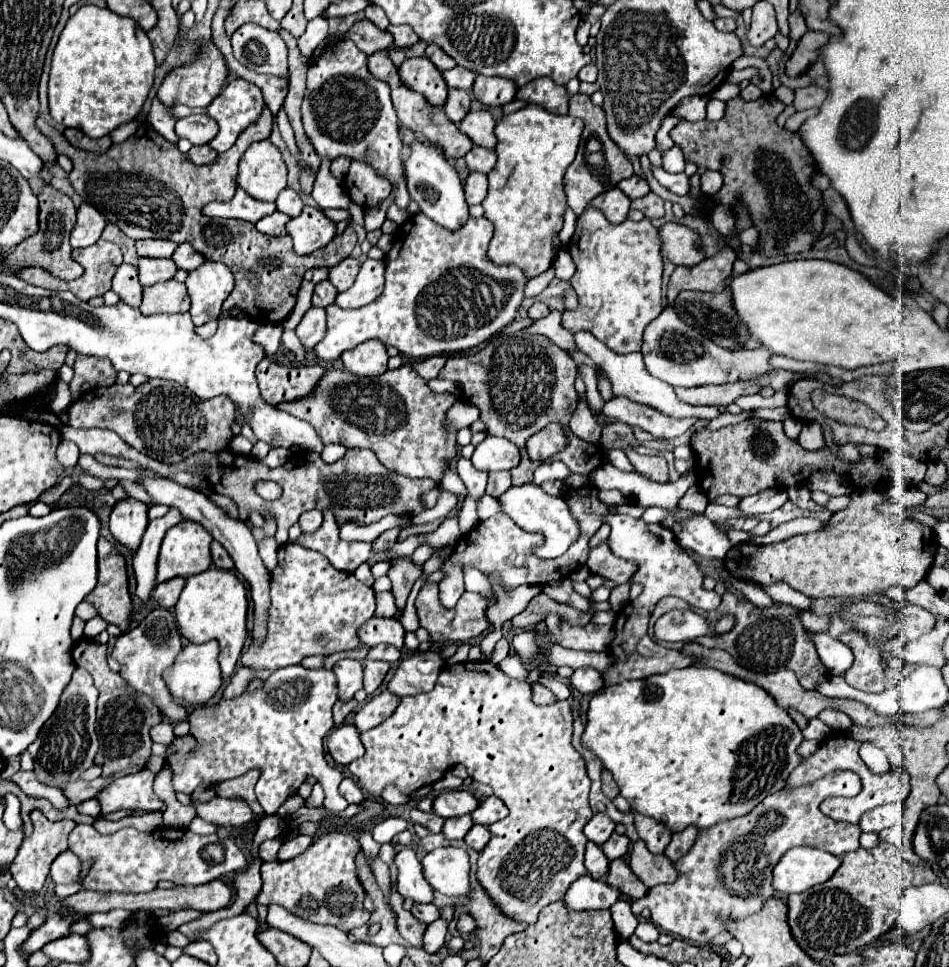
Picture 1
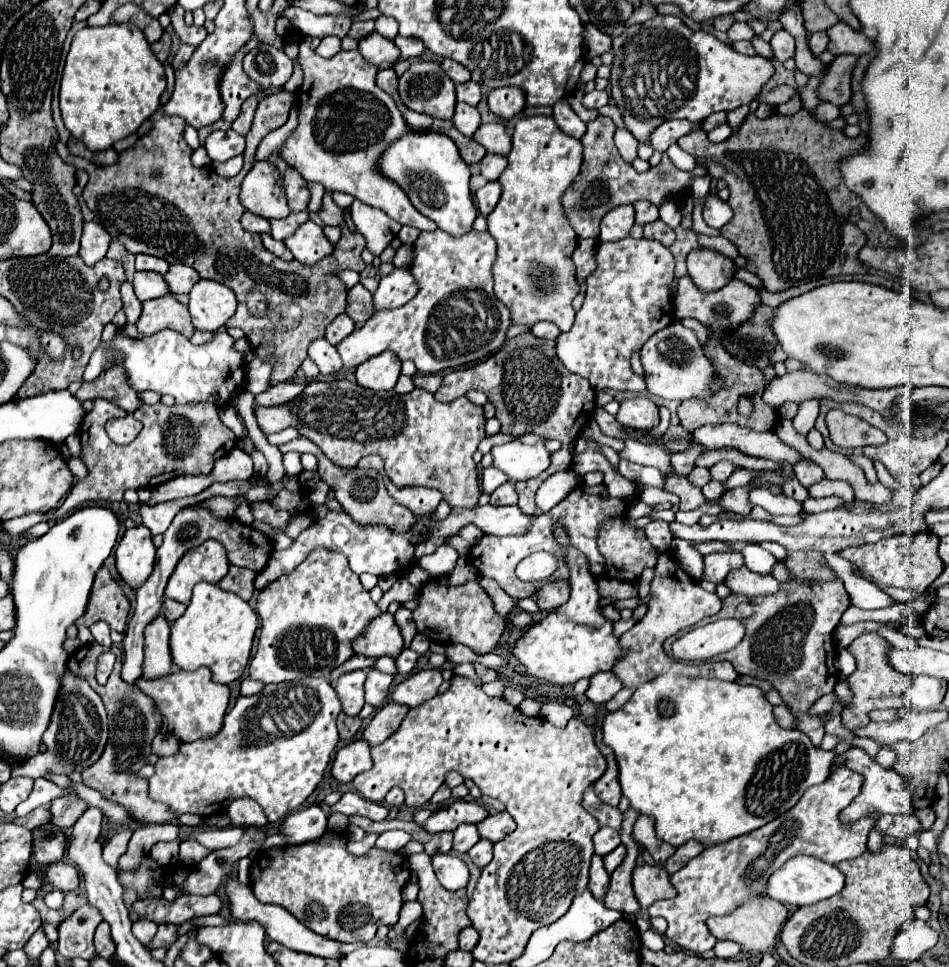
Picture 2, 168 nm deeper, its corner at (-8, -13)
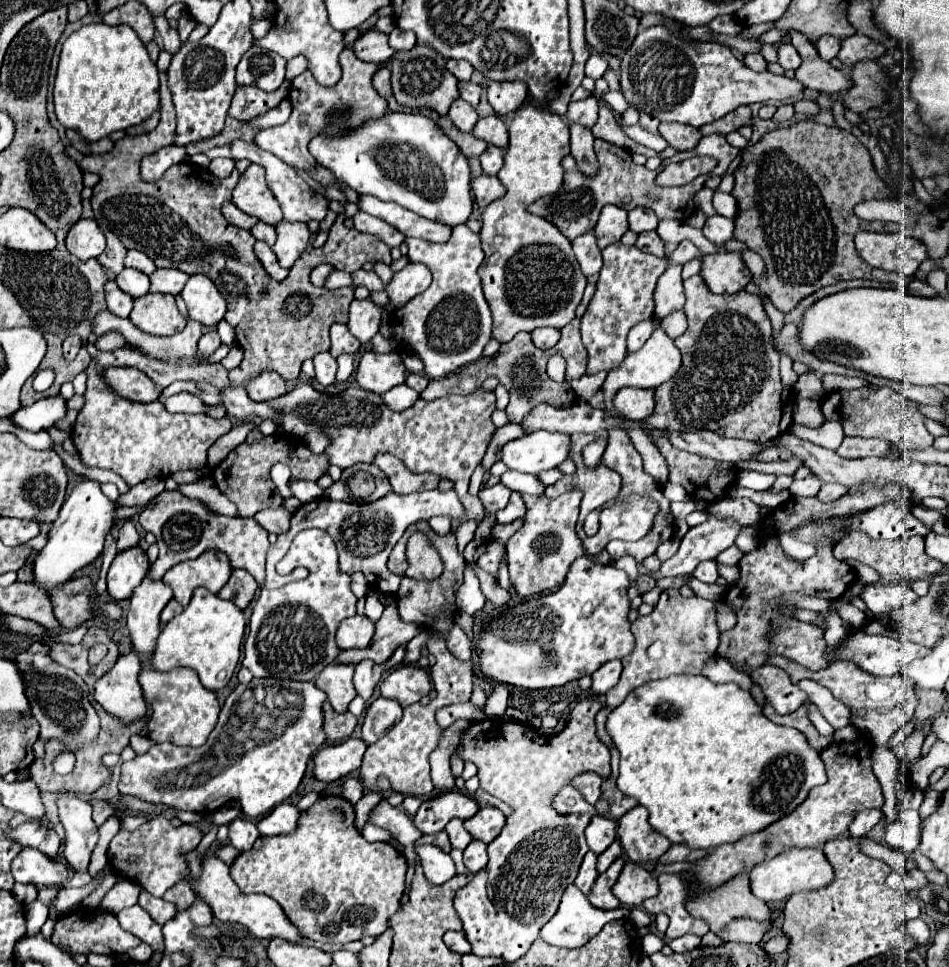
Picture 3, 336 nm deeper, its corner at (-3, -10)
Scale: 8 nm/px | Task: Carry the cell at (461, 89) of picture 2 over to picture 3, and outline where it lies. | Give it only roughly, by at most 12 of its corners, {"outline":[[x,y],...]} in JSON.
{"outline":[[459,83],[461,99],[479,105],[481,85]]}

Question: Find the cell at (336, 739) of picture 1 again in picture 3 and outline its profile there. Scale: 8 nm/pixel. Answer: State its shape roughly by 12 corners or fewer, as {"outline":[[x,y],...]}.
{"outline":[[361,739],[327,745],[313,757],[313,775],[323,783],[361,767]]}

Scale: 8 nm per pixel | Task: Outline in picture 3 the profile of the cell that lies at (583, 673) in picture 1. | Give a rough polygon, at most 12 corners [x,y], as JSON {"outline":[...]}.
{"outline":[[619,659],[607,661],[593,673],[593,691],[607,693],[621,675]]}

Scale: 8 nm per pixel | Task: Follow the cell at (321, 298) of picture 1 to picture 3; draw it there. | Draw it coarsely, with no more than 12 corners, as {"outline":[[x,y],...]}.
{"outline":[[345,325],[331,327],[331,355],[357,355],[361,343]]}

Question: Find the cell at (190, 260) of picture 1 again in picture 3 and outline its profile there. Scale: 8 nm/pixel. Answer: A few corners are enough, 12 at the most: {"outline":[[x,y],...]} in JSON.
{"outline":[[155,269],[151,293],[179,295],[189,275],[177,269]]}

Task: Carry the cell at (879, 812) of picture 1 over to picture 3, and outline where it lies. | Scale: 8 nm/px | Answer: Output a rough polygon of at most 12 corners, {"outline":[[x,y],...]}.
{"outline":[[899,811],[885,841],[907,853],[921,841],[917,811]]}

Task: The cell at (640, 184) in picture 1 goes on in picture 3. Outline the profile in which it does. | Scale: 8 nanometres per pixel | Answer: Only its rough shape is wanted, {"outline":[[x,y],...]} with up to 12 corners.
{"outline":[[639,207],[629,213],[633,233],[655,231],[657,215]]}

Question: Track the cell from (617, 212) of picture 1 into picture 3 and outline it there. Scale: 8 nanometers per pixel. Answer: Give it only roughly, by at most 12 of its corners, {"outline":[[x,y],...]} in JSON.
{"outline":[[607,205],[595,225],[597,247],[629,229],[627,211]]}

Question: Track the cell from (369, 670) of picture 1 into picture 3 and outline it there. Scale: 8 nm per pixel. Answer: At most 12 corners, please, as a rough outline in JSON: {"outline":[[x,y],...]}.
{"outline":[[365,659],[355,665],[353,685],[369,699],[383,675],[381,665]]}

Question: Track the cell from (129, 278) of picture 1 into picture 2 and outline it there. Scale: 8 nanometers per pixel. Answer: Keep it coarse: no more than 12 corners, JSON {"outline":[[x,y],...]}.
{"outline":[[124,282],[122,302],[128,322],[138,322],[142,302],[136,298],[132,284]]}

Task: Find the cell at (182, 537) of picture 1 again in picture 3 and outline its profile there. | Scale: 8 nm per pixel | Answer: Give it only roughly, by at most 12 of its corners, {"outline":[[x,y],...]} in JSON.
{"outline":[[213,551],[165,573],[187,607],[197,587],[211,593],[229,581],[227,555]]}

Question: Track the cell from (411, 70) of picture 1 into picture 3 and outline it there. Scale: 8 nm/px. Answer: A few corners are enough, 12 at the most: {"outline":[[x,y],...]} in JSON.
{"outline":[[415,45],[391,61],[393,95],[405,107],[447,115],[459,97],[445,57]]}

